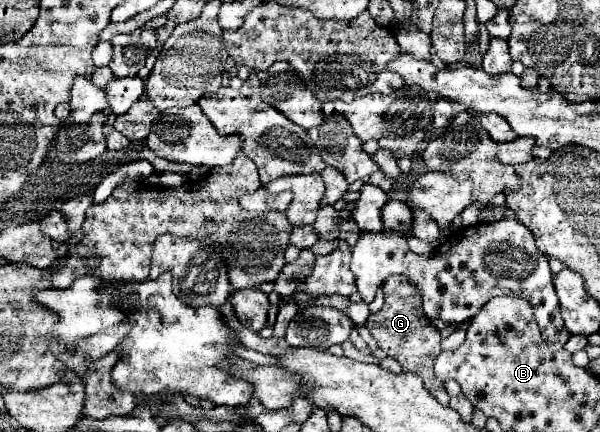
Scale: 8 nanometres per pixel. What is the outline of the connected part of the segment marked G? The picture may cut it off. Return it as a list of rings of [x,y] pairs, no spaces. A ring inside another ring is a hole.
[[[387,277],[383,283],[383,295],[385,295],[385,305],[379,313],[371,315],[367,319],[367,329],[377,341],[377,347],[383,349],[389,357],[393,357],[403,371],[411,371],[419,375],[425,383],[427,389],[431,389],[433,397],[441,403],[449,403],[449,395],[445,391],[443,381],[439,381],[433,373],[433,361],[441,353],[441,335],[439,331],[431,325],[431,321],[425,317],[421,309],[421,295],[417,293],[417,287],[407,281],[407,277]]]

